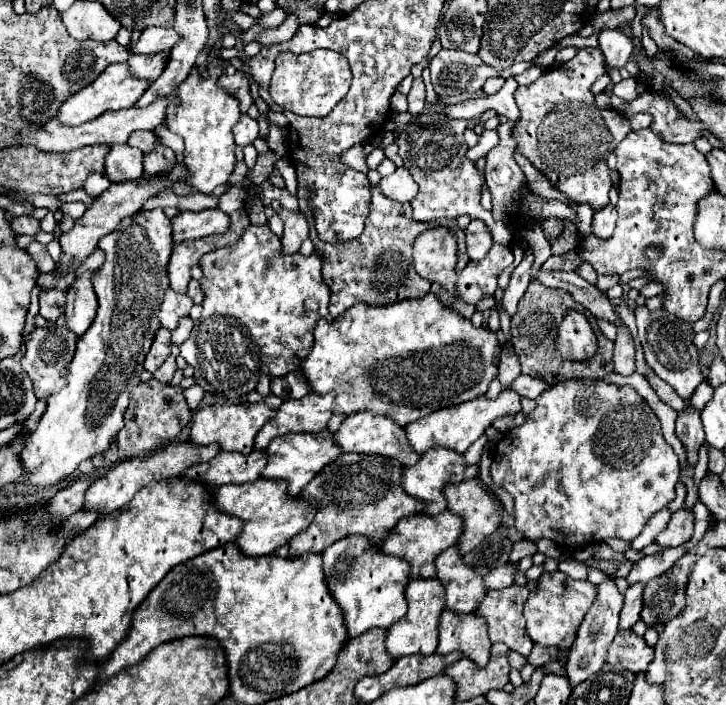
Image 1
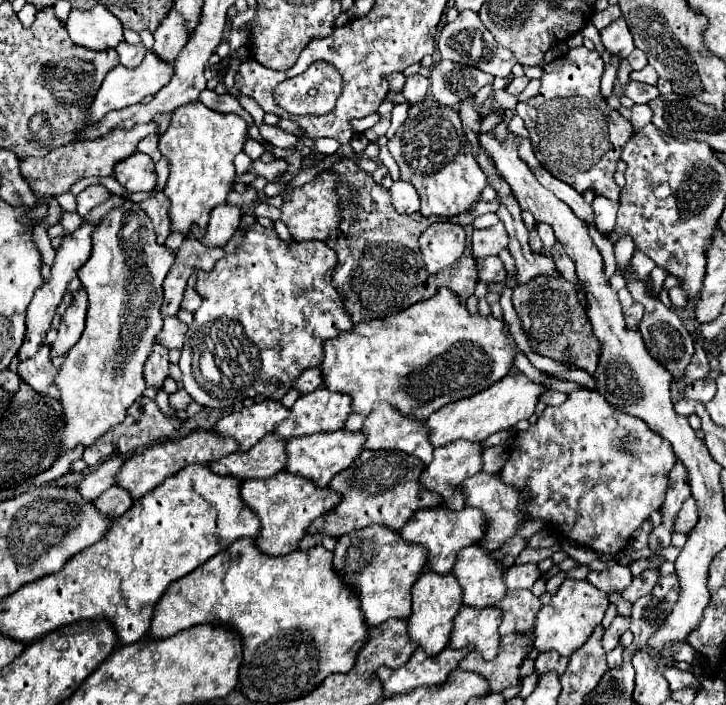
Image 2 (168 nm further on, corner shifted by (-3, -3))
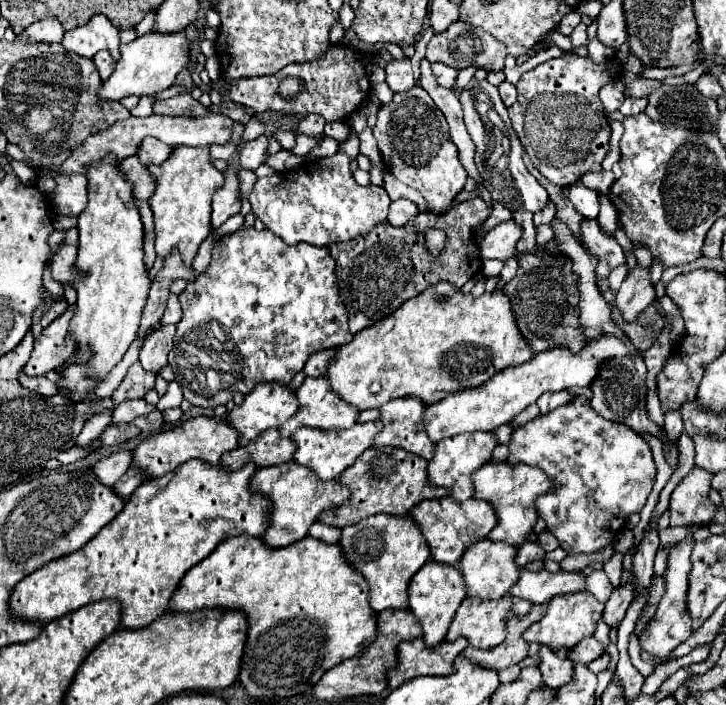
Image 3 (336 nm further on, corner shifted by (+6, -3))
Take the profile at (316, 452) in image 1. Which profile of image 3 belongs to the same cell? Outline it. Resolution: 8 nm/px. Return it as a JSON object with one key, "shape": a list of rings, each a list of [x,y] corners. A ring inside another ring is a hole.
{"shape":[[[366,422],[366,424],[354,424],[346,430],[316,430],[316,428],[300,428],[292,434],[292,440],[296,442],[296,454],[294,462],[300,466],[310,468],[320,480],[336,480],[348,466],[354,464],[354,460],[374,444],[376,434],[382,430],[382,422]]]}

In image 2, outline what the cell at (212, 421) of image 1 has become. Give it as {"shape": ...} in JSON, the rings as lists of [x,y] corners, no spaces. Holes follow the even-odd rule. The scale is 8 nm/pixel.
{"shape":[[[263,400],[261,404],[253,404],[243,408],[241,412],[233,412],[223,416],[215,424],[215,432],[221,436],[231,436],[239,442],[239,450],[251,450],[265,434],[273,432],[279,422],[289,416],[289,410],[281,404],[281,400]]]}

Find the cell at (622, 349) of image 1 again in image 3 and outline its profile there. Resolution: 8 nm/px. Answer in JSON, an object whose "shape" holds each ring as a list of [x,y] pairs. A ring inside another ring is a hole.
{"shape":[[[636,266],[616,292],[614,308],[622,312],[624,320],[634,322],[636,316],[654,302],[654,298],[656,296],[654,296],[654,284],[650,282],[650,272],[646,268]]]}

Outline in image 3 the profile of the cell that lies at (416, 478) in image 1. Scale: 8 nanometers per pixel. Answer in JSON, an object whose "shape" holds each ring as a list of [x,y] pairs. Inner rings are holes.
{"shape":[[[474,432],[466,436],[454,436],[450,440],[440,440],[434,448],[434,458],[428,462],[428,482],[434,486],[442,486],[458,501],[472,498],[473,484],[471,476],[474,470],[490,462],[492,450],[496,446],[496,438],[492,432]]]}

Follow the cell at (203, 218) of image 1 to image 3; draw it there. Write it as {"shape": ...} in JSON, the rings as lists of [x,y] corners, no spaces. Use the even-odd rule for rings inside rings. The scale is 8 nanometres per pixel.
{"shape":[[[230,166],[224,172],[224,186],[214,192],[212,198],[212,230],[220,228],[232,214],[240,212],[240,192],[238,192],[238,176]]]}

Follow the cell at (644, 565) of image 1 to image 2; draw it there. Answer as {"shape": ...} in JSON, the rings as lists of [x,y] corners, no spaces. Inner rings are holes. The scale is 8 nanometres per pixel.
{"shape":[[[645,570],[641,576],[635,576],[635,578],[633,578],[631,586],[625,588],[621,596],[623,596],[627,602],[635,604],[641,596],[645,596],[645,594],[649,594],[649,592],[653,590],[657,578],[659,578],[657,572],[653,572],[653,570]]]}

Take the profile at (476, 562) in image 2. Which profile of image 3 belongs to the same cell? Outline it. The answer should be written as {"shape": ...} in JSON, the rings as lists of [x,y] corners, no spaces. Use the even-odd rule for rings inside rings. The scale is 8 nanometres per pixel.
{"shape":[[[480,540],[466,548],[462,554],[462,560],[458,562],[458,568],[462,572],[462,578],[466,582],[468,596],[476,596],[482,600],[498,600],[502,598],[510,586],[518,580],[518,566],[514,564],[516,548],[504,542],[492,542],[492,540]]]}

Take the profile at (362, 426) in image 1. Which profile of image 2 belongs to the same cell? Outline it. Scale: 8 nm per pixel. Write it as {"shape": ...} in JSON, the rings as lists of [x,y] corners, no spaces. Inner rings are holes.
{"shape":[[[383,404],[383,408],[373,410],[363,424],[363,432],[367,436],[367,440],[365,440],[367,450],[401,450],[401,452],[407,452],[407,454],[419,458],[425,464],[429,464],[433,460],[433,446],[429,440],[427,424],[401,414],[399,410],[391,408],[391,404]]]}

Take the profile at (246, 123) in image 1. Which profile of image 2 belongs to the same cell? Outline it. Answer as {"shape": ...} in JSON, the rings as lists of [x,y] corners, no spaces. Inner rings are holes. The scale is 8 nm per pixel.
{"shape":[[[247,138],[247,140],[245,140],[245,146],[243,146],[243,152],[245,152],[251,160],[257,160],[257,158],[265,152],[265,148],[263,148],[259,142],[255,142],[255,140]]]}

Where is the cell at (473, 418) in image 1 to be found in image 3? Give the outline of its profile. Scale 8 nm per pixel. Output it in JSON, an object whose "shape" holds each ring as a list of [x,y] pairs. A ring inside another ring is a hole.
{"shape":[[[604,336],[588,342],[582,352],[574,354],[568,348],[552,348],[542,354],[536,354],[530,362],[520,366],[504,368],[494,374],[486,384],[474,390],[462,390],[446,396],[438,404],[426,406],[424,410],[424,426],[428,438],[436,444],[444,438],[464,434],[464,432],[494,432],[498,426],[508,424],[520,414],[528,404],[536,402],[544,392],[558,392],[570,386],[588,386],[592,378],[598,374],[598,366],[614,356],[626,356],[628,348],[622,340],[614,336]]]}

